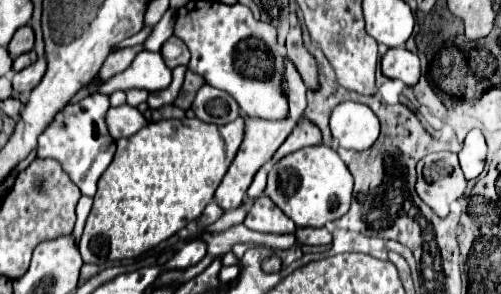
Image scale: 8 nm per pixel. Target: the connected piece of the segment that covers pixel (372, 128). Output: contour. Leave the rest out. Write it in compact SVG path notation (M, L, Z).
M345 101L331 113L331 133L339 147L365 151L379 137L379 121L367 105Z

